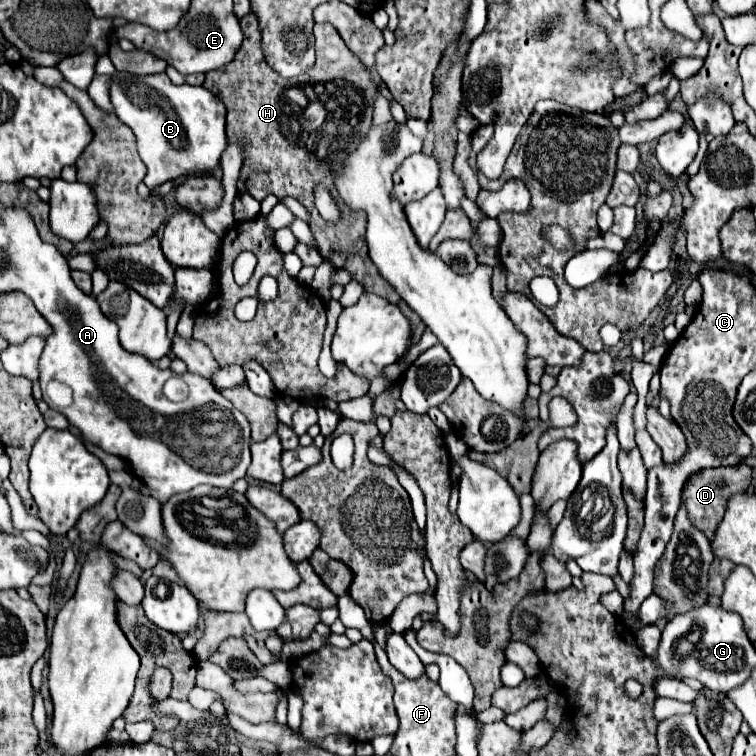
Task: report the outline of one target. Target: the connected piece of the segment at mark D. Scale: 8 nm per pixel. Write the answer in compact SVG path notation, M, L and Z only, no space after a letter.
M736 465L736 467L714 467L714 469L702 469L698 473L694 473L686 485L684 485L684 493L682 493L682 503L688 511L688 519L694 523L694 527L698 527L710 541L714 537L716 527L720 525L724 513L726 513L726 503L734 493L744 493L748 491L752 483L752 467L748 465Z

